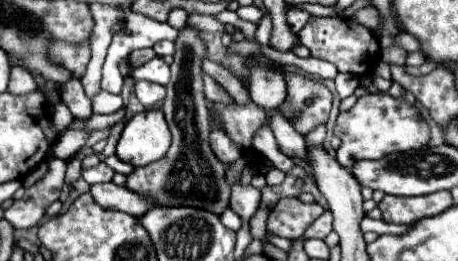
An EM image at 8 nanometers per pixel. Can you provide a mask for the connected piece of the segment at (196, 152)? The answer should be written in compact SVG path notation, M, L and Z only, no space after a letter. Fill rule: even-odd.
M185 25L179 31L179 37L175 39L175 53L171 63L171 79L167 83L167 97L163 101L163 115L167 119L167 125L173 135L173 143L167 151L167 155L155 163L149 163L145 167L135 167L135 171L127 177L125 187L133 191L141 191L145 195L151 195L159 201L159 205L191 205L201 207L205 211L217 211L221 215L229 207L229 195L231 189L225 183L225 165L215 159L215 155L209 149L209 133L213 127L209 127L209 113L207 113L207 99L203 95L203 59L207 57L207 43L201 39L199 29Z

